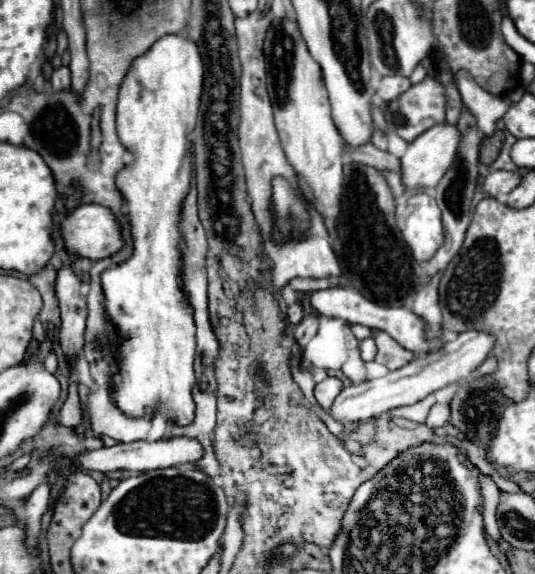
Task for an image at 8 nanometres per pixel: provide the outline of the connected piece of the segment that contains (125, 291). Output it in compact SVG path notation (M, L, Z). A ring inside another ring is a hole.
M165 35L161 37L145 55L141 55L133 67L129 69L121 91L119 91L119 103L117 103L117 135L121 139L121 143L127 147L127 151L133 155L133 163L125 165L117 177L115 177L115 185L119 189L119 193L123 195L123 205L127 207L127 219L131 225L131 237L133 237L133 255L119 263L113 265L109 269L105 269L101 273L101 287L103 287L103 313L105 317L115 325L119 337L123 339L121 345L117 347L117 371L111 377L111 389L109 389L109 399L111 403L127 417L145 417L145 415L157 415L161 413L167 421L173 421L179 427L191 425L195 419L195 401L193 401L193 387L195 387L195 373L193 373L193 361L195 361L195 321L193 321L193 307L189 303L189 295L179 287L179 271L181 271L181 253L179 253L179 241L181 241L181 233L179 233L179 219L181 219L181 207L183 201L189 193L191 187L191 133L195 129L195 121L197 121L197 113L199 113L199 99L201 99L201 89L203 89L203 63L201 63L201 55L197 51L197 45L181 35Z

